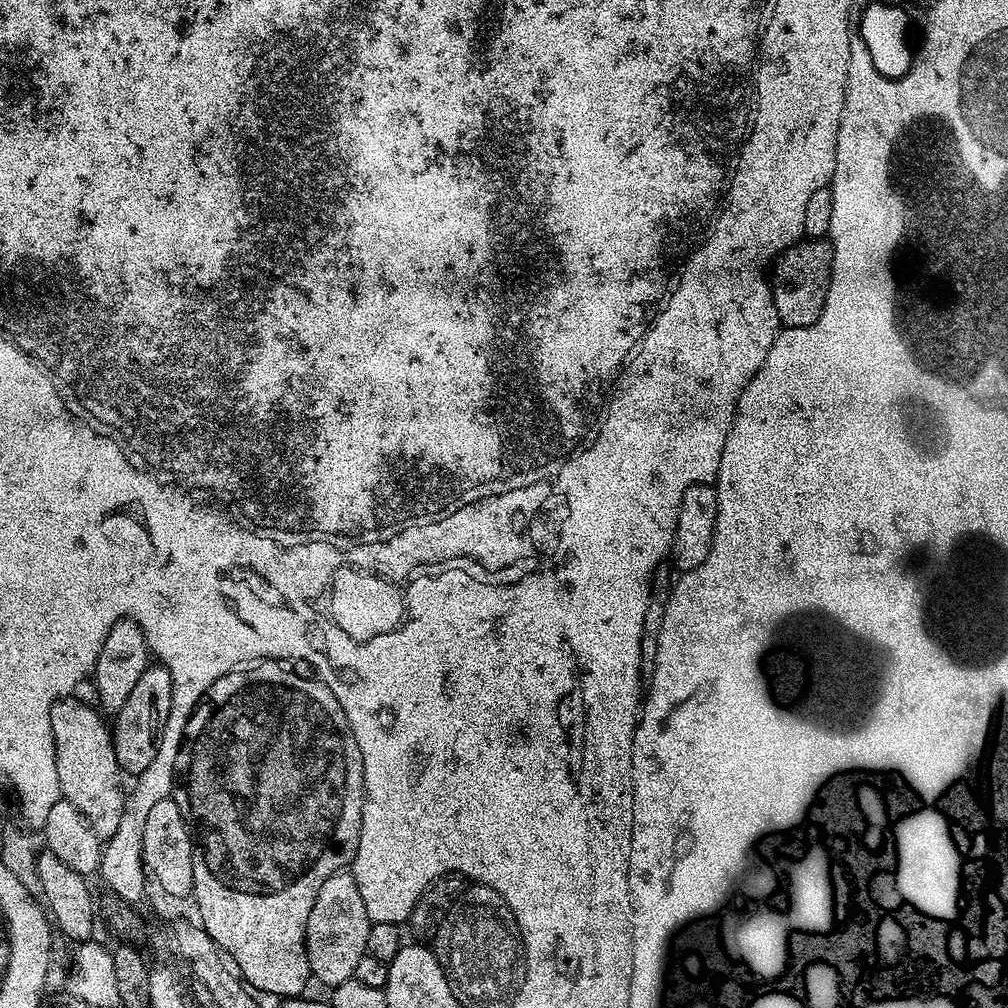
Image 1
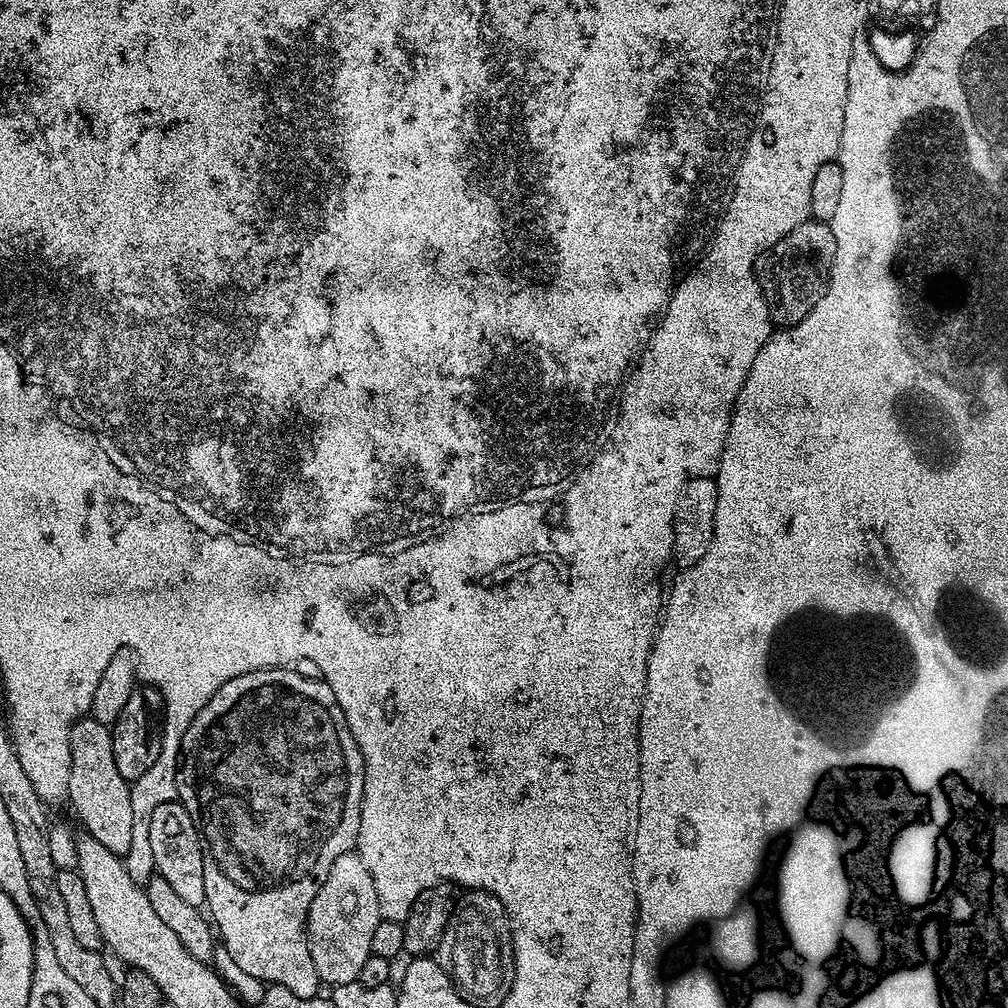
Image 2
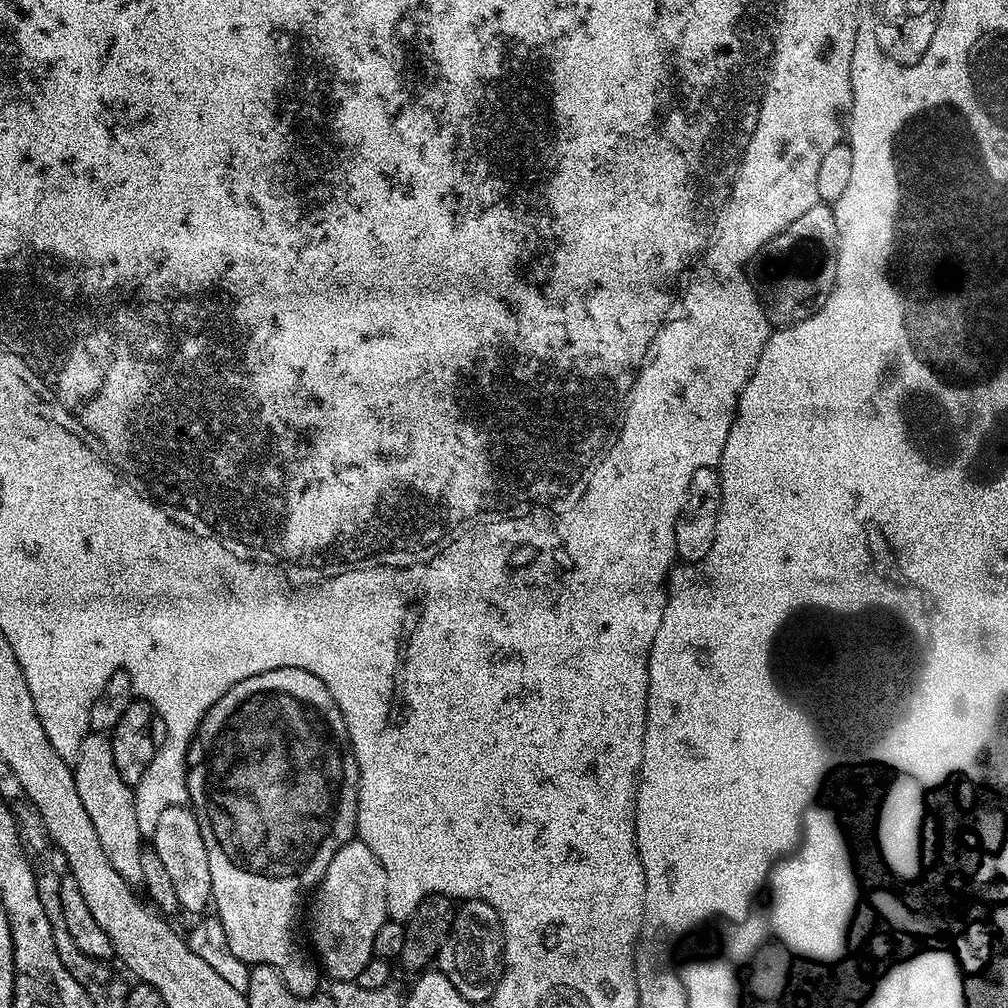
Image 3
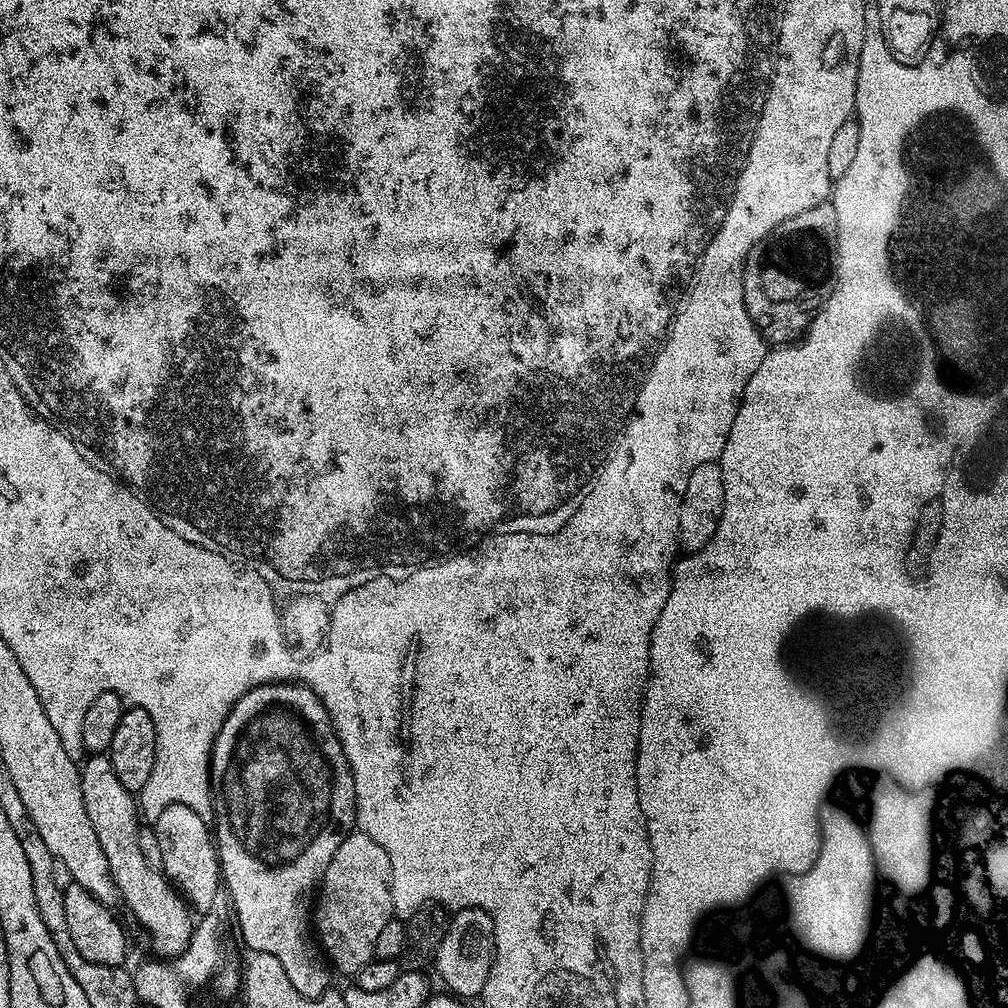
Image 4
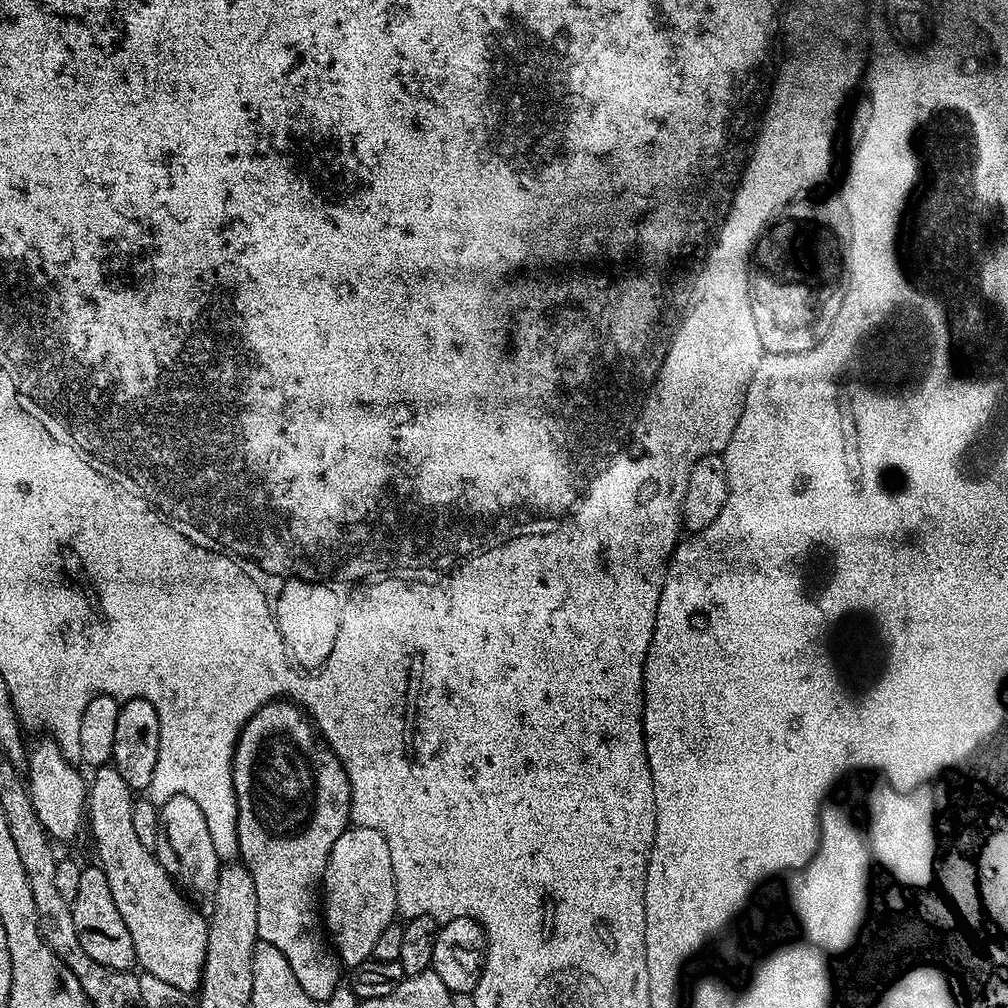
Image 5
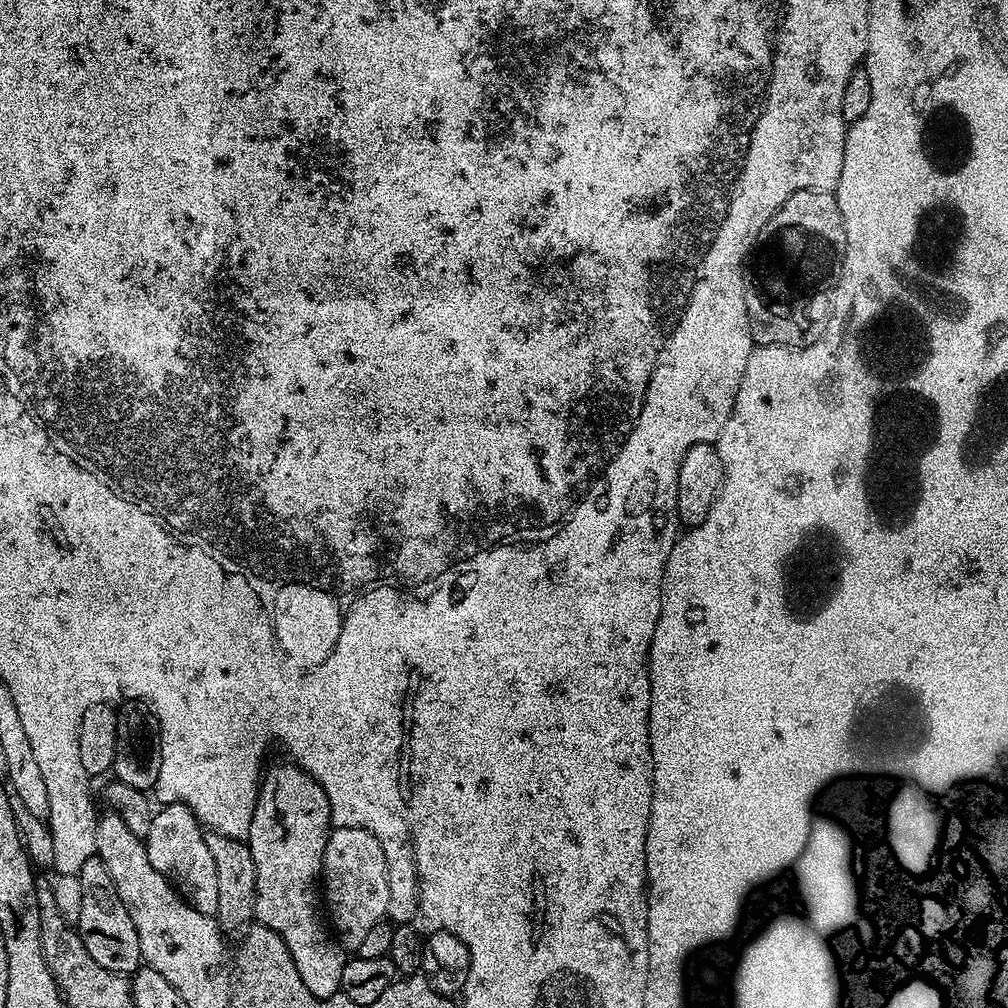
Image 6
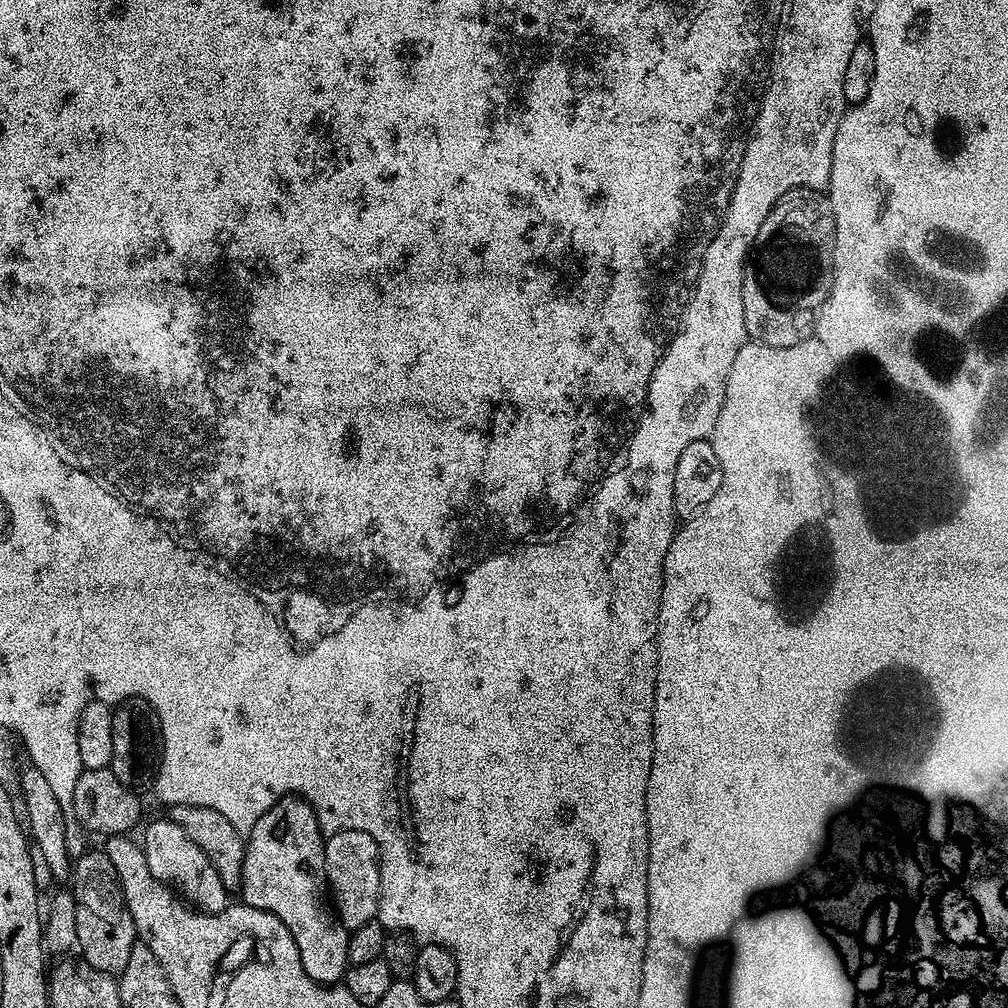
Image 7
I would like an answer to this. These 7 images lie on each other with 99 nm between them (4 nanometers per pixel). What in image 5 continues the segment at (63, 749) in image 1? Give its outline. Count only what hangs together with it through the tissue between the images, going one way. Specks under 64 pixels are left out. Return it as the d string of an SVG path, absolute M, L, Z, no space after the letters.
M111 766L97 768L91 773L90 783L86 788L86 828L92 831L92 840L96 843L96 856L99 867L104 869L106 882L110 882L110 894L114 894L114 906L118 906L118 914L122 914L122 922L126 922L126 930L130 930L130 938L134 942L136 963L145 972L169 983L180 994L195 993L200 986L200 977L204 974L204 955L208 941L208 921L205 913L195 912L186 899L185 893L173 884L163 866L156 861L156 853L151 848L142 846L138 833L134 830L134 814L132 806L134 793L122 774Z

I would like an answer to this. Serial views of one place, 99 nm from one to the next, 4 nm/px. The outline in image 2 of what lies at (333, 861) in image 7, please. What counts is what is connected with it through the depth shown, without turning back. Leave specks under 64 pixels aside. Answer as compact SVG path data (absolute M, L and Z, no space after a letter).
M355 851L342 854L326 882L314 894L308 911L308 949L310 958L314 958L314 970L318 970L325 985L349 984L358 980L368 956L372 955L370 941L374 938L374 929L378 927L380 903L378 890L374 890L374 878Z

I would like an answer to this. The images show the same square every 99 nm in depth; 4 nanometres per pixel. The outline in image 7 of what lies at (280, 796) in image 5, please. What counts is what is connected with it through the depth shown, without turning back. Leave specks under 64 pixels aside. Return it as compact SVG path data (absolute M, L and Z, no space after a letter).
M283 796L276 800L258 822L246 834L244 845L244 865L240 875L239 895L243 903L254 906L258 910L266 910L290 930L294 938L294 946L298 946L298 954L302 958L302 967L306 974L314 978L314 982L336 986L343 981L349 968L348 934L349 929L340 922L340 917L330 907L330 893L326 878L326 854L324 841L326 837L320 831L318 818L314 810L299 796Z

